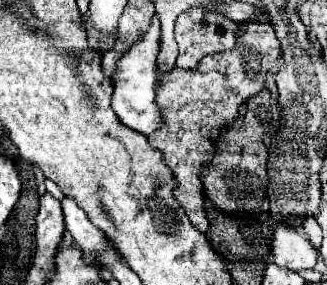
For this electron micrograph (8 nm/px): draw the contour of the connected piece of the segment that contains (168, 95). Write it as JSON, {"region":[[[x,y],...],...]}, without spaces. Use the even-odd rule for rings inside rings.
{"region":[[[243,22],[237,42],[227,52],[217,52],[201,58],[195,70],[173,68],[157,76],[155,102],[161,110],[165,124],[147,136],[151,148],[163,154],[163,162],[175,176],[175,198],[187,212],[191,224],[207,232],[209,222],[203,208],[201,172],[205,162],[215,154],[215,138],[237,116],[237,106],[255,96],[265,86],[265,76],[281,60],[279,40],[269,22]]]}

